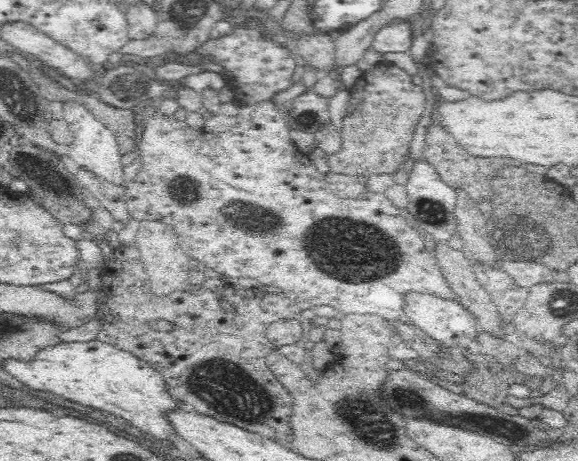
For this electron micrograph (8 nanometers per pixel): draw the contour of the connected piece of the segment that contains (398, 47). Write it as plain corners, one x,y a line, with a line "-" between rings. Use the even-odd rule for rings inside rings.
399,22
386,25
376,33
370,49
376,53
404,53
411,47
411,26
408,22

